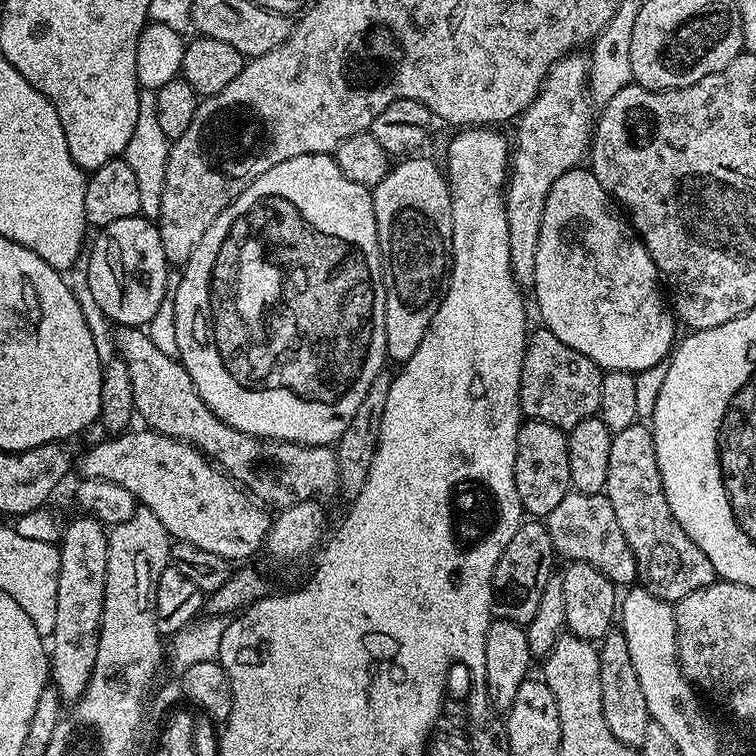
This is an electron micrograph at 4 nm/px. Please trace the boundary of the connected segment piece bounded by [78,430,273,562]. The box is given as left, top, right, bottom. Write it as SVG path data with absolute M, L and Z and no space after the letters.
M125 431L123 434L113 435L116 436L113 440L104 440L101 444L94 445L81 460L79 457L79 475L86 480L109 480L118 482L118 486L126 486L126 490L130 490L130 494L135 496L143 507L158 514L158 522L166 526L173 541L202 546L202 550L210 550L210 554L218 554L229 562L247 561L244 560L247 556L252 556L259 548L261 551L265 547L268 530L273 522L273 517L265 505L253 499L231 476L213 466L195 444L164 436L161 432L136 431Z

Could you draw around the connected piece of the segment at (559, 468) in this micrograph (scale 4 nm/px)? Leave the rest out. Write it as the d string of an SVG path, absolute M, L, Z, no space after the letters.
M525 419L518 430L518 438L516 439L516 457L514 458L514 486L518 486L518 498L520 499L520 507L529 517L547 518L550 510L554 510L554 506L558 506L558 502L562 502L562 498L566 498L566 494L573 491L572 479L570 478L570 454L568 453L568 438L563 428L555 428L541 420Z

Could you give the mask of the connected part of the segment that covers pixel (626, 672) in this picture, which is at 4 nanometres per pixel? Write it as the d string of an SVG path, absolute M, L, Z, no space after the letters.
M613 630L599 641L600 681L602 682L602 714L606 718L606 726L610 726L610 734L631 748L642 746L646 742L646 726L650 722L646 710L646 697L642 695L642 686L638 682L638 673L634 670L634 662L630 660L630 646L626 646L623 631Z

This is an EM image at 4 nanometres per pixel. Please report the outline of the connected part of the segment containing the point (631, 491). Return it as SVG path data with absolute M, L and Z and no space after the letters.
M637 422L626 426L626 430L615 433L610 442L610 466L606 474L604 492L610 506L614 506L614 514L618 518L618 526L622 526L622 534L626 534L626 542L630 542L630 550L634 550L636 574L639 583L652 596L660 600L675 602L686 598L686 594L694 594L694 590L702 590L715 584L718 577L714 566L710 566L710 558L690 542L686 530L678 526L670 506L666 502L666 494L662 490L662 478L658 470L658 458L654 454L654 438L652 429L647 423Z

